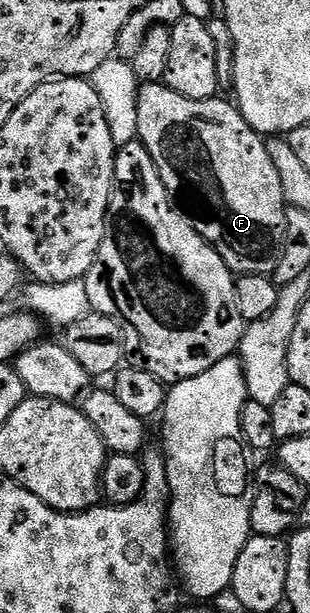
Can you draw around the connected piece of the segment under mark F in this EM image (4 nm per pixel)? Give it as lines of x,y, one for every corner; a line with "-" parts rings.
161,82
159,84
141,84
138,94
138,139
150,150
150,158
154,158
154,166
158,166
162,182
166,190
177,201
193,200
192,208
196,212
187,213
188,221
198,230
198,234
210,245
223,260
228,263
233,273
241,276
272,276
278,266
278,258
284,241
284,210
285,202
282,194
282,182
278,179
278,170
274,170
274,162
270,162
270,154
265,137
256,132
246,122
235,103
213,98
210,100
191,100

